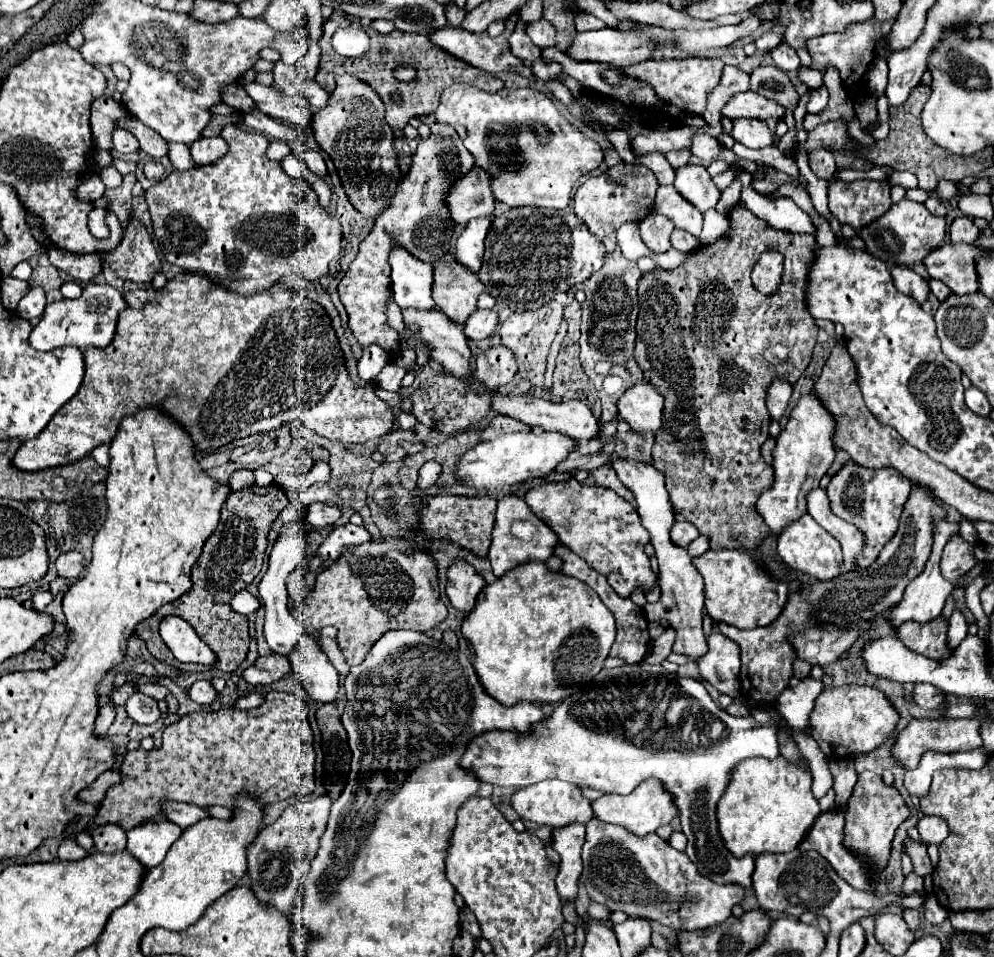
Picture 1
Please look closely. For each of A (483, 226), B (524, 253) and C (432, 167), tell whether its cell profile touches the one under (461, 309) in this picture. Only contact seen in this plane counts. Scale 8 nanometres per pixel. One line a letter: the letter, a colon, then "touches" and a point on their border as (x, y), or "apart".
A: touches (462, 264)
B: touches (481, 281)
C: touches (443, 257)

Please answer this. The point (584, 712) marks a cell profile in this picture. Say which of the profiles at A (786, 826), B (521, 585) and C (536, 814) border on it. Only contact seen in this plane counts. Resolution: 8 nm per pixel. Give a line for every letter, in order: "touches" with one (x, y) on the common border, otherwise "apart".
A: touches (722, 796)
B: touches (582, 686)
C: touches (551, 779)

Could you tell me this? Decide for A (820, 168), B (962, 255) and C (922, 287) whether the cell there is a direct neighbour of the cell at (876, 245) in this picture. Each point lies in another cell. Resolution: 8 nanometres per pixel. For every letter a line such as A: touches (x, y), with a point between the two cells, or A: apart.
A: apart
B: touches (934, 249)
C: touches (899, 264)

